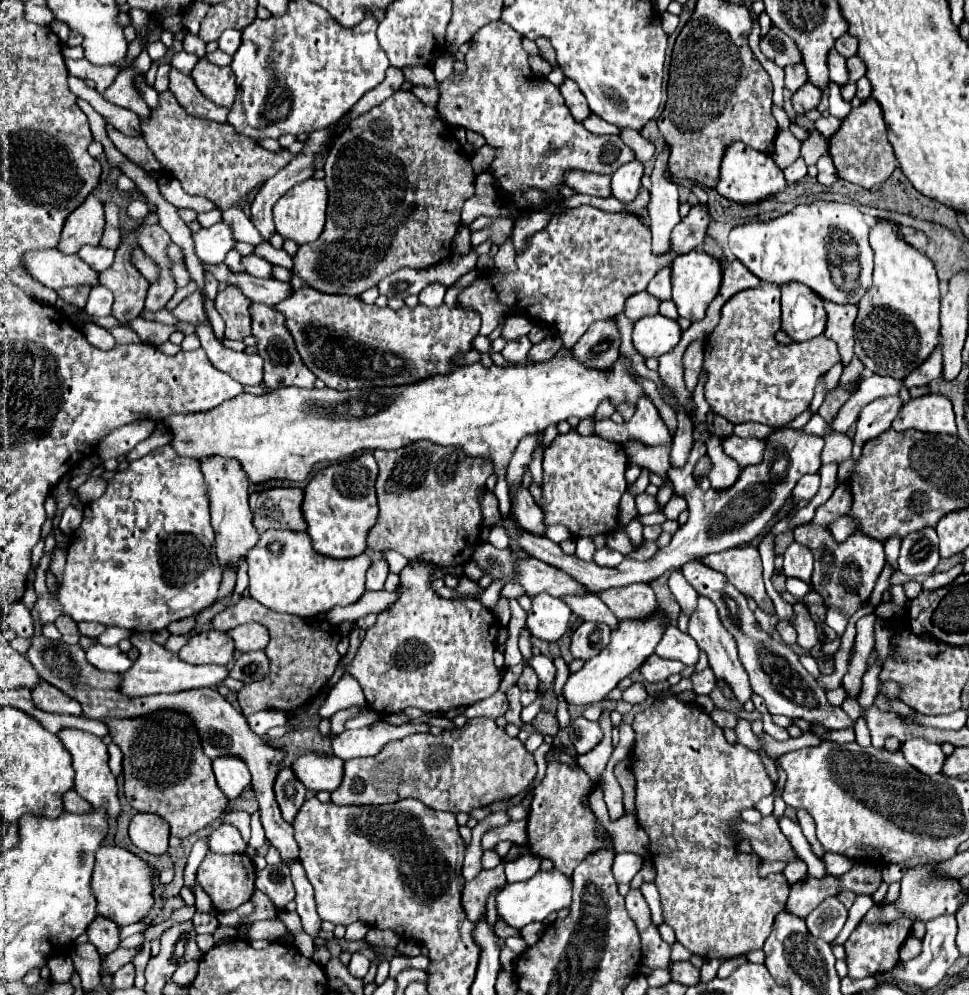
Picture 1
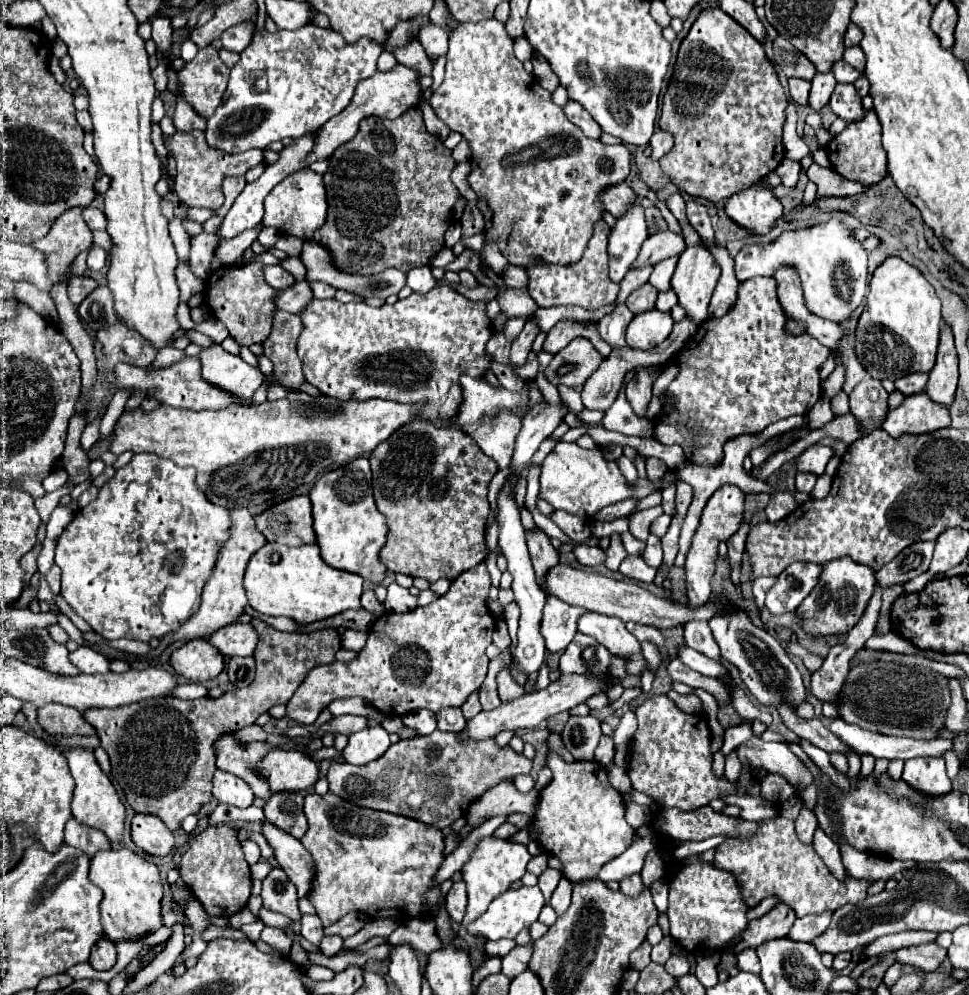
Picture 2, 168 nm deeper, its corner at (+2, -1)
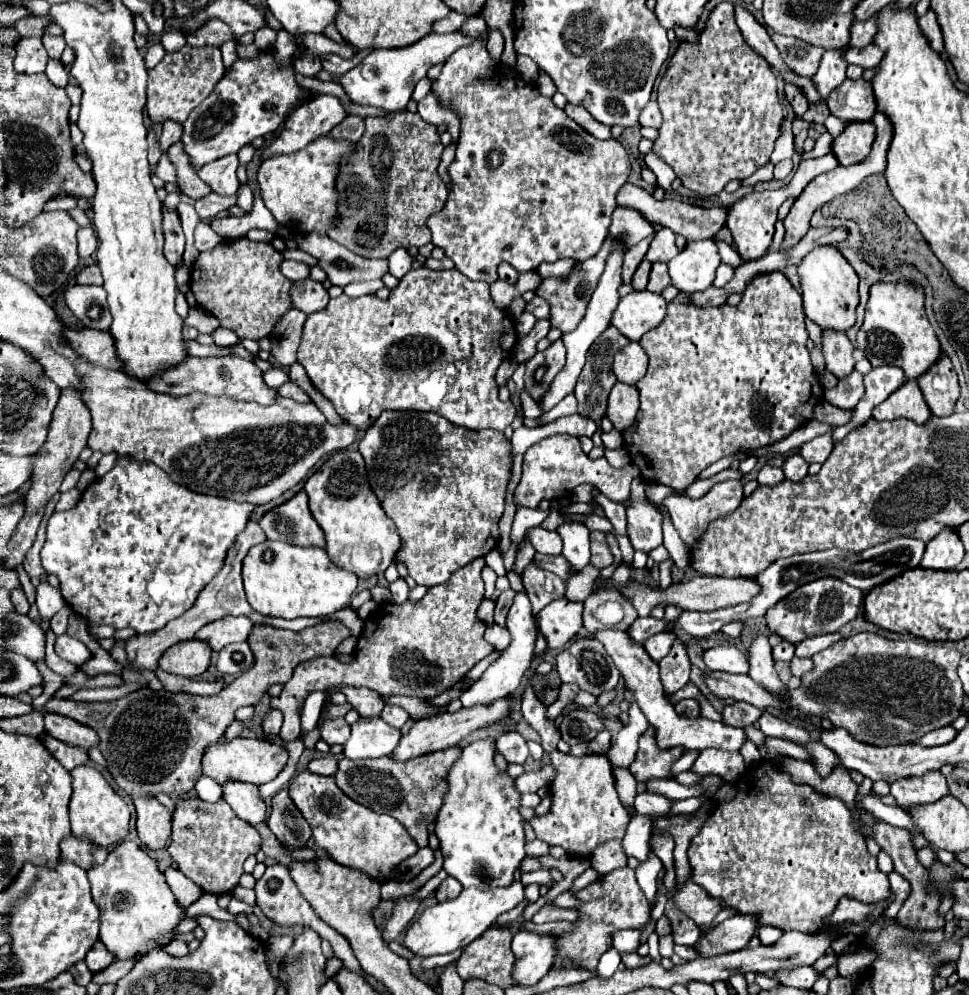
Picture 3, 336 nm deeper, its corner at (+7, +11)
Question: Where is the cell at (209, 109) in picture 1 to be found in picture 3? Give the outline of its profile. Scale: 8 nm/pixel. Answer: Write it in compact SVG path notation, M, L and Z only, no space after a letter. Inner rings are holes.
M165 121L163 123L163 133L159 137L163 151L167 151L173 143L177 143L181 139L181 129L183 129L183 125L177 123L177 121Z

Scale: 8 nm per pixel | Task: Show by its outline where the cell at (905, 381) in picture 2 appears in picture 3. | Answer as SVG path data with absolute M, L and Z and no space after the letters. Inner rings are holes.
M875 367L871 373L867 373L865 375L865 395L857 403L851 423L833 430L834 442L840 442L851 429L855 429L857 425L863 425L869 419L873 407L879 405L881 401L885 401L905 381L907 381L905 373L901 373L901 369L897 369L897 367Z

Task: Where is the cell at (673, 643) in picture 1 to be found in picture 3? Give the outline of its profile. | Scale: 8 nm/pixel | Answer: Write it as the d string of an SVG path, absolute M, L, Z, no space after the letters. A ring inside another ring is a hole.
M717 645L703 653L703 661L711 671L727 671L727 673L747 673L749 663L745 655L735 647Z

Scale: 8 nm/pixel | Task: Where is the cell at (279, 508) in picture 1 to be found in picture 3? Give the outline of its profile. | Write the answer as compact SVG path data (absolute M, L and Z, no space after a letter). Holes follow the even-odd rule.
M305 491L295 493L283 505L275 507L273 511L267 511L259 519L259 525L265 531L267 539L285 541L301 547L307 547L307 545L325 547L325 537L309 511Z

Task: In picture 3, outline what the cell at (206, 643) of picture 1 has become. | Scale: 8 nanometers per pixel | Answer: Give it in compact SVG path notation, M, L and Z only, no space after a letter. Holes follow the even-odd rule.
M189 639L177 645L171 645L163 657L159 659L159 667L163 671L183 675L183 677L197 677L207 671L211 663L211 649L205 641Z

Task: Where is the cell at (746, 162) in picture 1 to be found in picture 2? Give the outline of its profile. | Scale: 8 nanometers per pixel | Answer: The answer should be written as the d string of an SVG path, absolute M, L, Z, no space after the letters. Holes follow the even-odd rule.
M762 183L752 185L726 201L726 215L742 229L754 235L766 235L782 217L782 203L764 189Z

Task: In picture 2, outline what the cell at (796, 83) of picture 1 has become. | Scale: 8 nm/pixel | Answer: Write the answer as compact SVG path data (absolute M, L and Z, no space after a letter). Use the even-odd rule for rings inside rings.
M790 79L788 81L788 91L790 91L790 99L798 105L808 105L808 93L810 93L810 81L798 81L798 79Z

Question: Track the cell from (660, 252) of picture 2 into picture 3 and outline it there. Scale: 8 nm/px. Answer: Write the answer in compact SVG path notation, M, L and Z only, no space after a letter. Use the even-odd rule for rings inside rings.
M653 235L645 237L643 241L639 241L637 245L633 245L633 247L625 253L625 261L623 261L623 283L629 283L629 281L631 281L637 265L645 259L645 253L647 253L647 247L649 247L651 239L653 239Z

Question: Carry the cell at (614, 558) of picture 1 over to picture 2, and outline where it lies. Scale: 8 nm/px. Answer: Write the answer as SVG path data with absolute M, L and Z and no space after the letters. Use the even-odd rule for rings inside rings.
M576 545L574 547L574 557L580 565L586 565L586 567L596 567L600 563L604 563L606 559L606 553L600 549L600 547L588 547L588 545Z

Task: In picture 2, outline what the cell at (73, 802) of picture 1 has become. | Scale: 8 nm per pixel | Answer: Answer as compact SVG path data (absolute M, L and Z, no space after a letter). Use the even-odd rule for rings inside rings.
M68 821L66 823L66 845L76 847L84 851L88 857L94 857L102 849L112 849L110 841L106 841L106 835L98 833L96 829L86 829L86 825L78 825L78 821Z

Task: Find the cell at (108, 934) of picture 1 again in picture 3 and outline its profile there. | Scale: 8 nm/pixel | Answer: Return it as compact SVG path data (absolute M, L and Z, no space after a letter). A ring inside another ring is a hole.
M97 941L97 943L91 947L91 951L87 953L85 963L87 963L87 967L89 967L93 973L97 973L97 971L105 969L107 965L111 965L113 959L115 959L115 957L105 949L105 945L101 945L101 941Z

